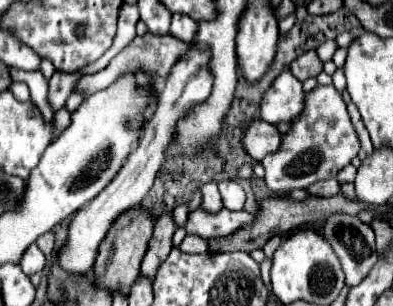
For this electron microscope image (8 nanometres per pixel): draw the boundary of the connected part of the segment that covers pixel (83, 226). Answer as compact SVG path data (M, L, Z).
M199 50L185 52L185 56L173 66L171 74L167 76L165 86L157 96L157 110L145 122L143 136L141 136L139 144L135 146L135 150L129 154L127 162L121 166L117 176L111 180L111 184L71 218L69 228L67 228L67 238L59 250L61 266L63 266L63 272L67 272L67 276L73 276L73 278L89 276L89 272L93 270L93 262L95 262L99 244L107 236L107 232L113 226L113 222L117 220L117 216L139 206L141 200L147 196L149 188L153 186L155 174L159 172L159 168L165 160L165 150L169 148L169 142L173 140L173 130L175 130L177 120L183 118L185 112L189 112L191 104L203 102L211 94L213 76L209 74L207 62L209 62L207 52L199 52Z

